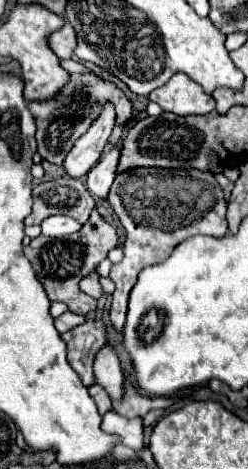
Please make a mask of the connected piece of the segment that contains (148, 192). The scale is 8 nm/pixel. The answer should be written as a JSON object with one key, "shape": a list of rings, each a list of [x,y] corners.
{"shape":[[[136,168],[116,174],[108,202],[118,214],[126,238],[122,242],[124,258],[112,266],[110,280],[116,284],[112,294],[110,320],[112,326],[122,330],[126,322],[128,294],[136,284],[138,272],[146,264],[162,262],[170,252],[186,238],[194,234],[226,236],[226,200],[224,190],[216,182],[212,172],[200,170],[160,170],[160,168]]]}

